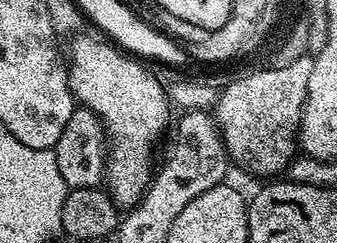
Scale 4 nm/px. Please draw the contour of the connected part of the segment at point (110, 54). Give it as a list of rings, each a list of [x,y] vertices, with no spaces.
[[[96,37],[73,39],[72,61],[70,57],[67,62],[68,82],[73,98],[83,108],[91,109],[104,126],[108,196],[118,207],[131,207],[143,198],[149,184],[146,179],[154,173],[152,156],[168,125],[168,90],[165,82],[160,82],[143,60],[129,55],[111,40],[101,40]]]

